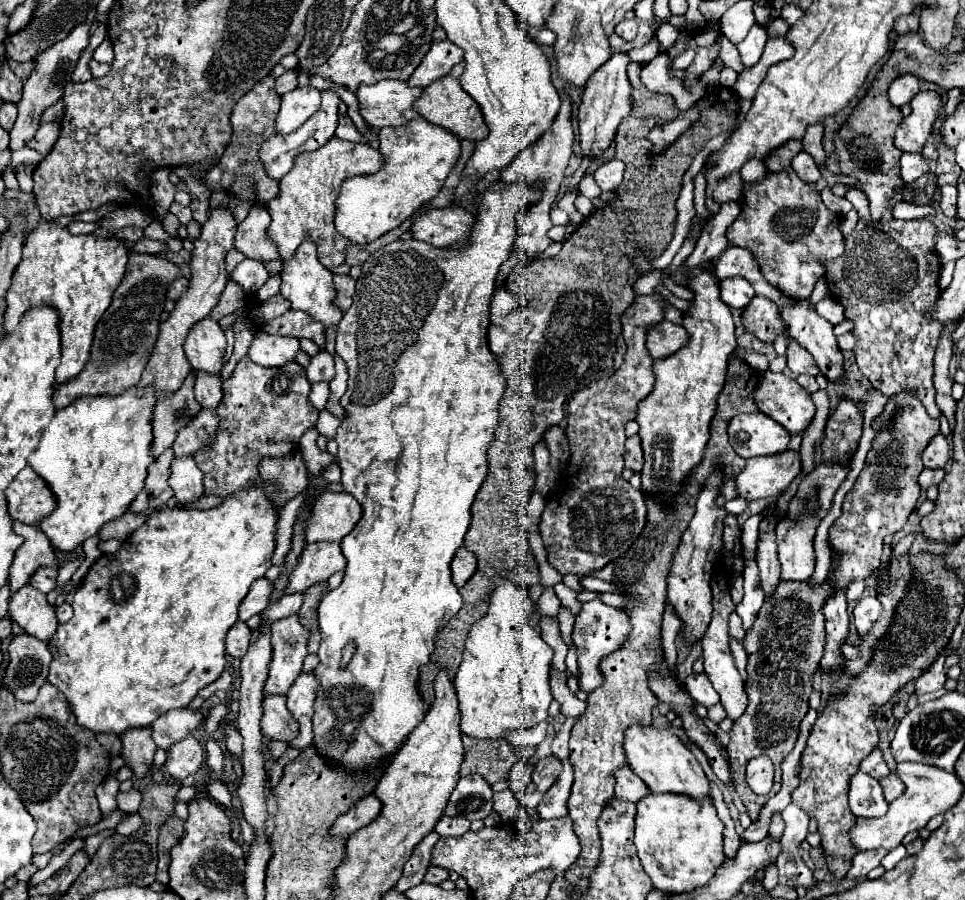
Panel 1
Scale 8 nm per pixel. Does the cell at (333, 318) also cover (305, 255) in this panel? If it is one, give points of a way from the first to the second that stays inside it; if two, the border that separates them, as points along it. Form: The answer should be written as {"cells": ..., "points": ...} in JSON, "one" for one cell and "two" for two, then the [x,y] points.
{"cells":"one","points":[[320,286]]}

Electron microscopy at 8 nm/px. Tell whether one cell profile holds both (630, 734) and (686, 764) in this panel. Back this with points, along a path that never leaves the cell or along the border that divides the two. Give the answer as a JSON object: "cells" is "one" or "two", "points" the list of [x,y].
{"cells":"one","points":[[653,749]]}

